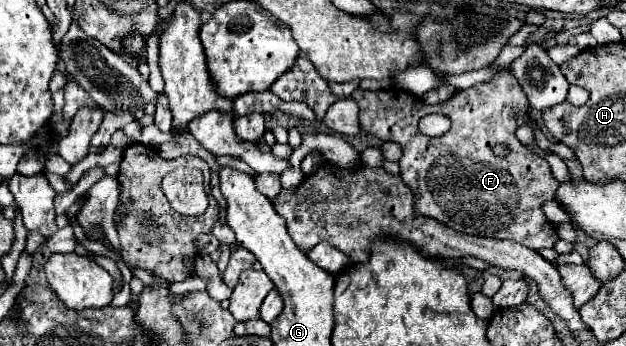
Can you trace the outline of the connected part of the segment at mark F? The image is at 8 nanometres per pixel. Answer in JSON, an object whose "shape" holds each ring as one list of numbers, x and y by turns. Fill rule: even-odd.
{"shape":[[509,69,499,71,491,81,479,83,471,89,457,93,453,99,441,105,427,105,417,95,403,91,403,89,381,89,381,91,363,91,355,89,351,99,359,105,359,123,365,133,379,137,381,141,399,143,403,155,399,159,403,183,413,191,415,199,415,213,423,217,431,217,455,231,463,231,469,235,483,235,495,239,509,239,521,243,529,249,543,249,553,247,559,239,555,233,553,223,543,215,541,205,555,195,557,179,553,177,549,163,539,157,537,153,529,151,521,145,515,137,517,123,513,119,513,111,525,113,529,103,519,87,517,79,511,75],[439,113,451,119,451,129,443,137,425,137,419,133,417,123,423,115],[495,145,505,145,509,153,505,157,497,157,493,153]]}

